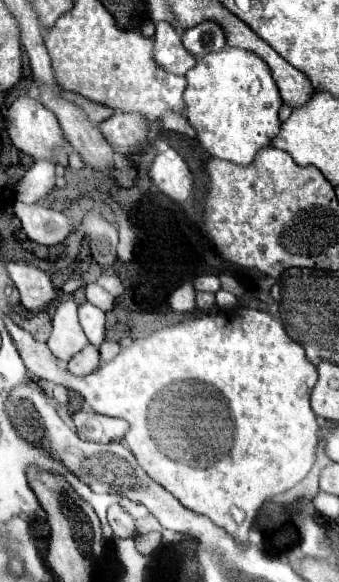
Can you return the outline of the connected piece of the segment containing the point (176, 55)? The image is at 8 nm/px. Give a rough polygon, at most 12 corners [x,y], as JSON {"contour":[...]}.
{"contour":[[155,22],[153,60],[185,76],[195,58],[169,22]]}

